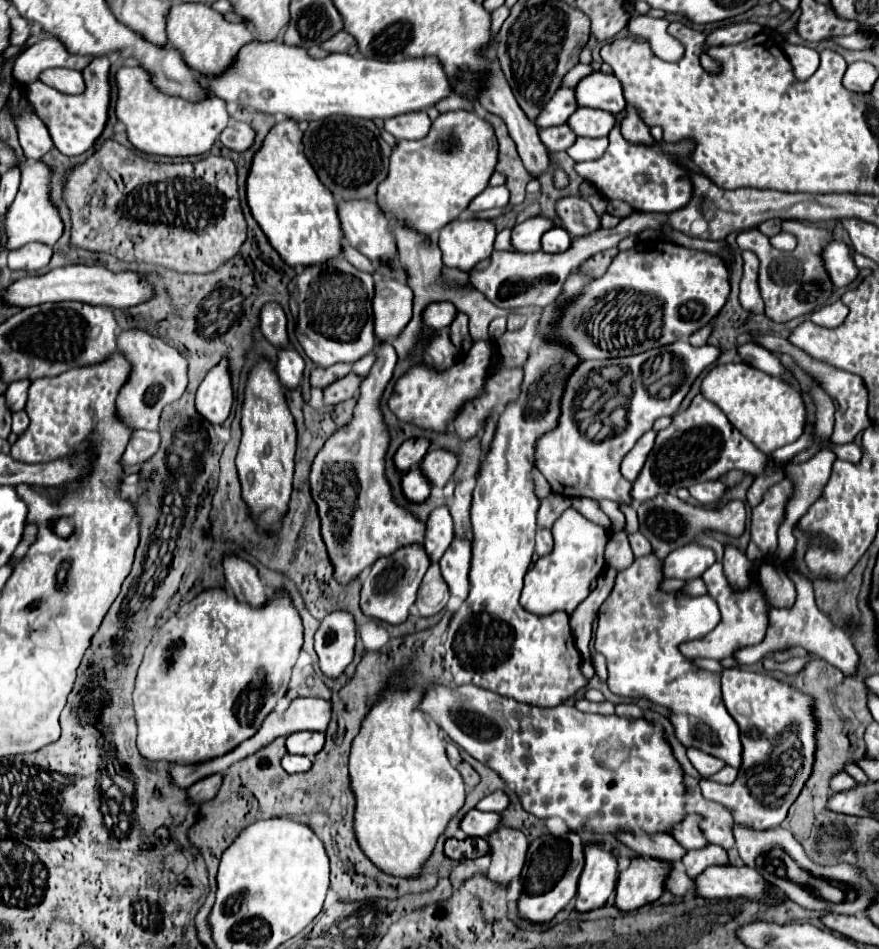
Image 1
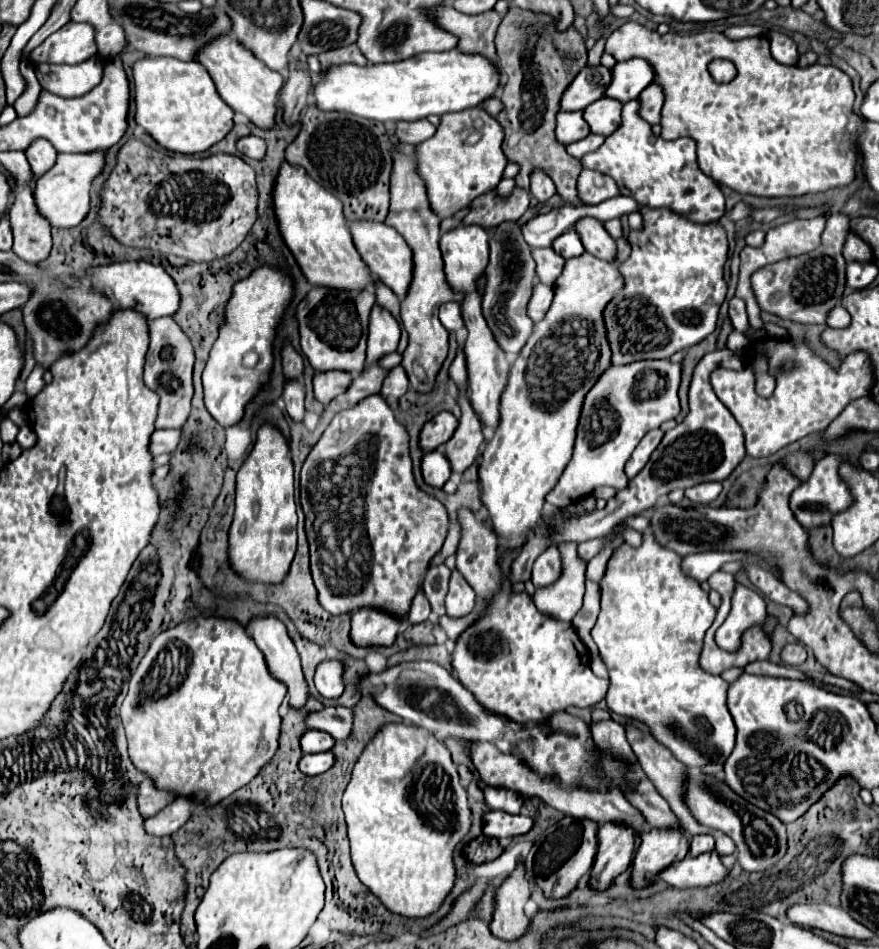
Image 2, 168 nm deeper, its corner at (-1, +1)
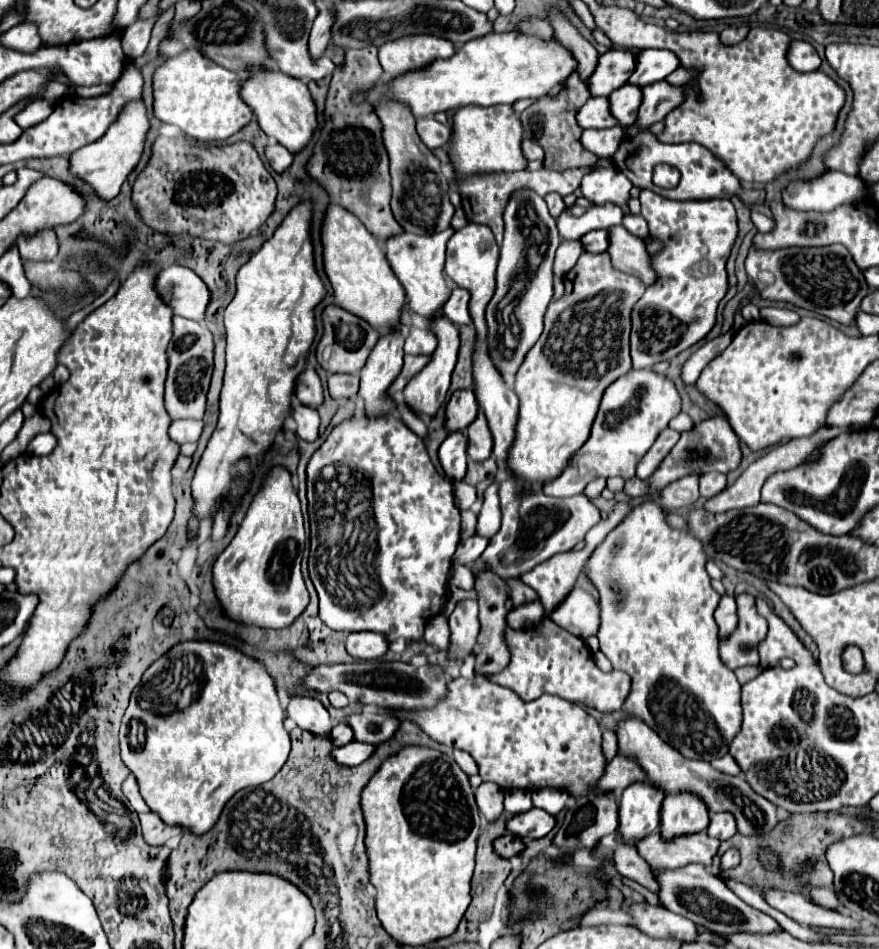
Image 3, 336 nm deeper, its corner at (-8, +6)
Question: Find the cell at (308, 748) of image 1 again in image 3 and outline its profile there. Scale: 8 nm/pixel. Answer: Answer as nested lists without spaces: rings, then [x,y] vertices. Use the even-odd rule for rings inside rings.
[[[339,723],[333,727],[333,735],[331,735],[331,743],[335,747],[343,747],[345,743],[353,741],[353,729],[347,723]]]

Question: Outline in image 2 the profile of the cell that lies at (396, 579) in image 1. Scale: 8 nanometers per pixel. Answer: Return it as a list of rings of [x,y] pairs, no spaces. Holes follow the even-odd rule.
[[[358,608],[352,612],[352,642],[356,646],[390,646],[402,626],[402,618],[382,608]]]

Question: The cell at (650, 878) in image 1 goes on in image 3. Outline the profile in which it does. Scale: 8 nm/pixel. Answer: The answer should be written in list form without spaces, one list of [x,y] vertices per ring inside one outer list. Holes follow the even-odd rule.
[[[671,793],[663,801],[661,833],[669,839],[673,835],[689,835],[703,831],[709,825],[709,809],[705,801],[691,793]]]

